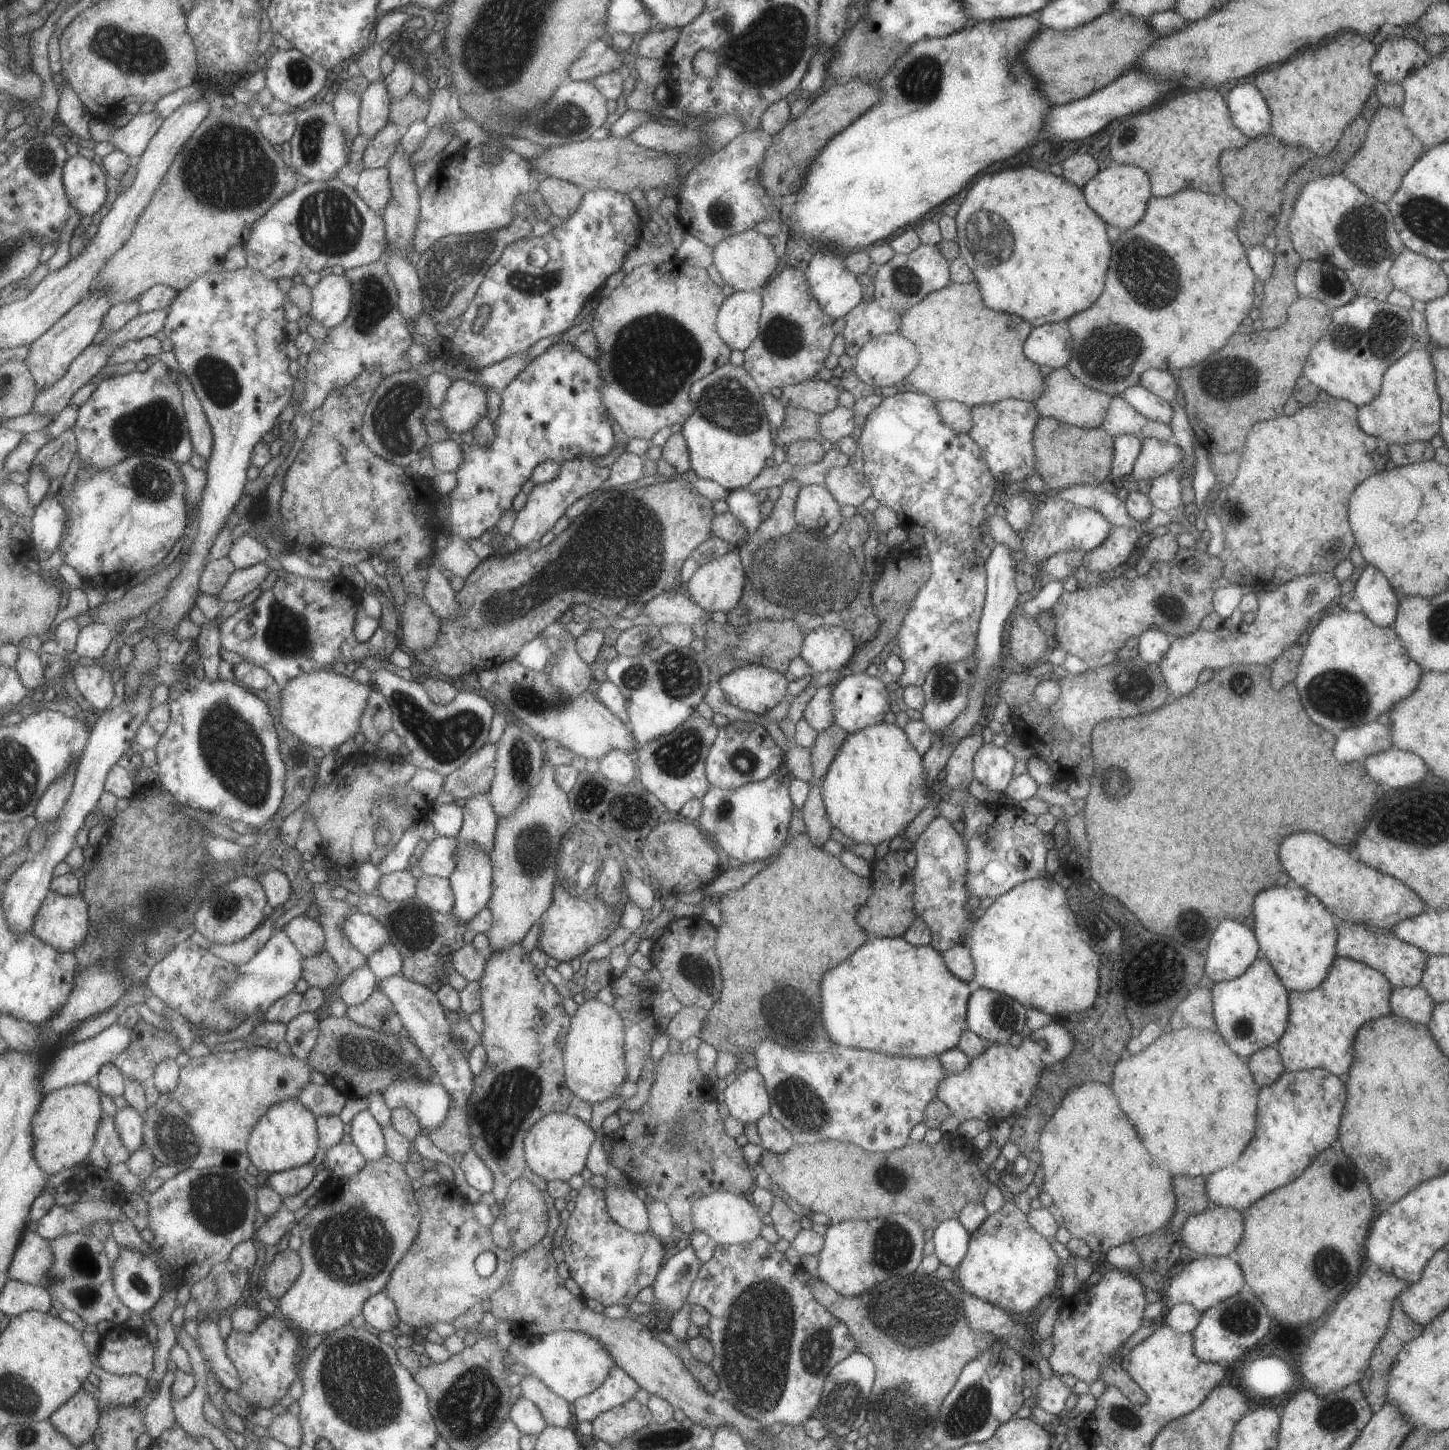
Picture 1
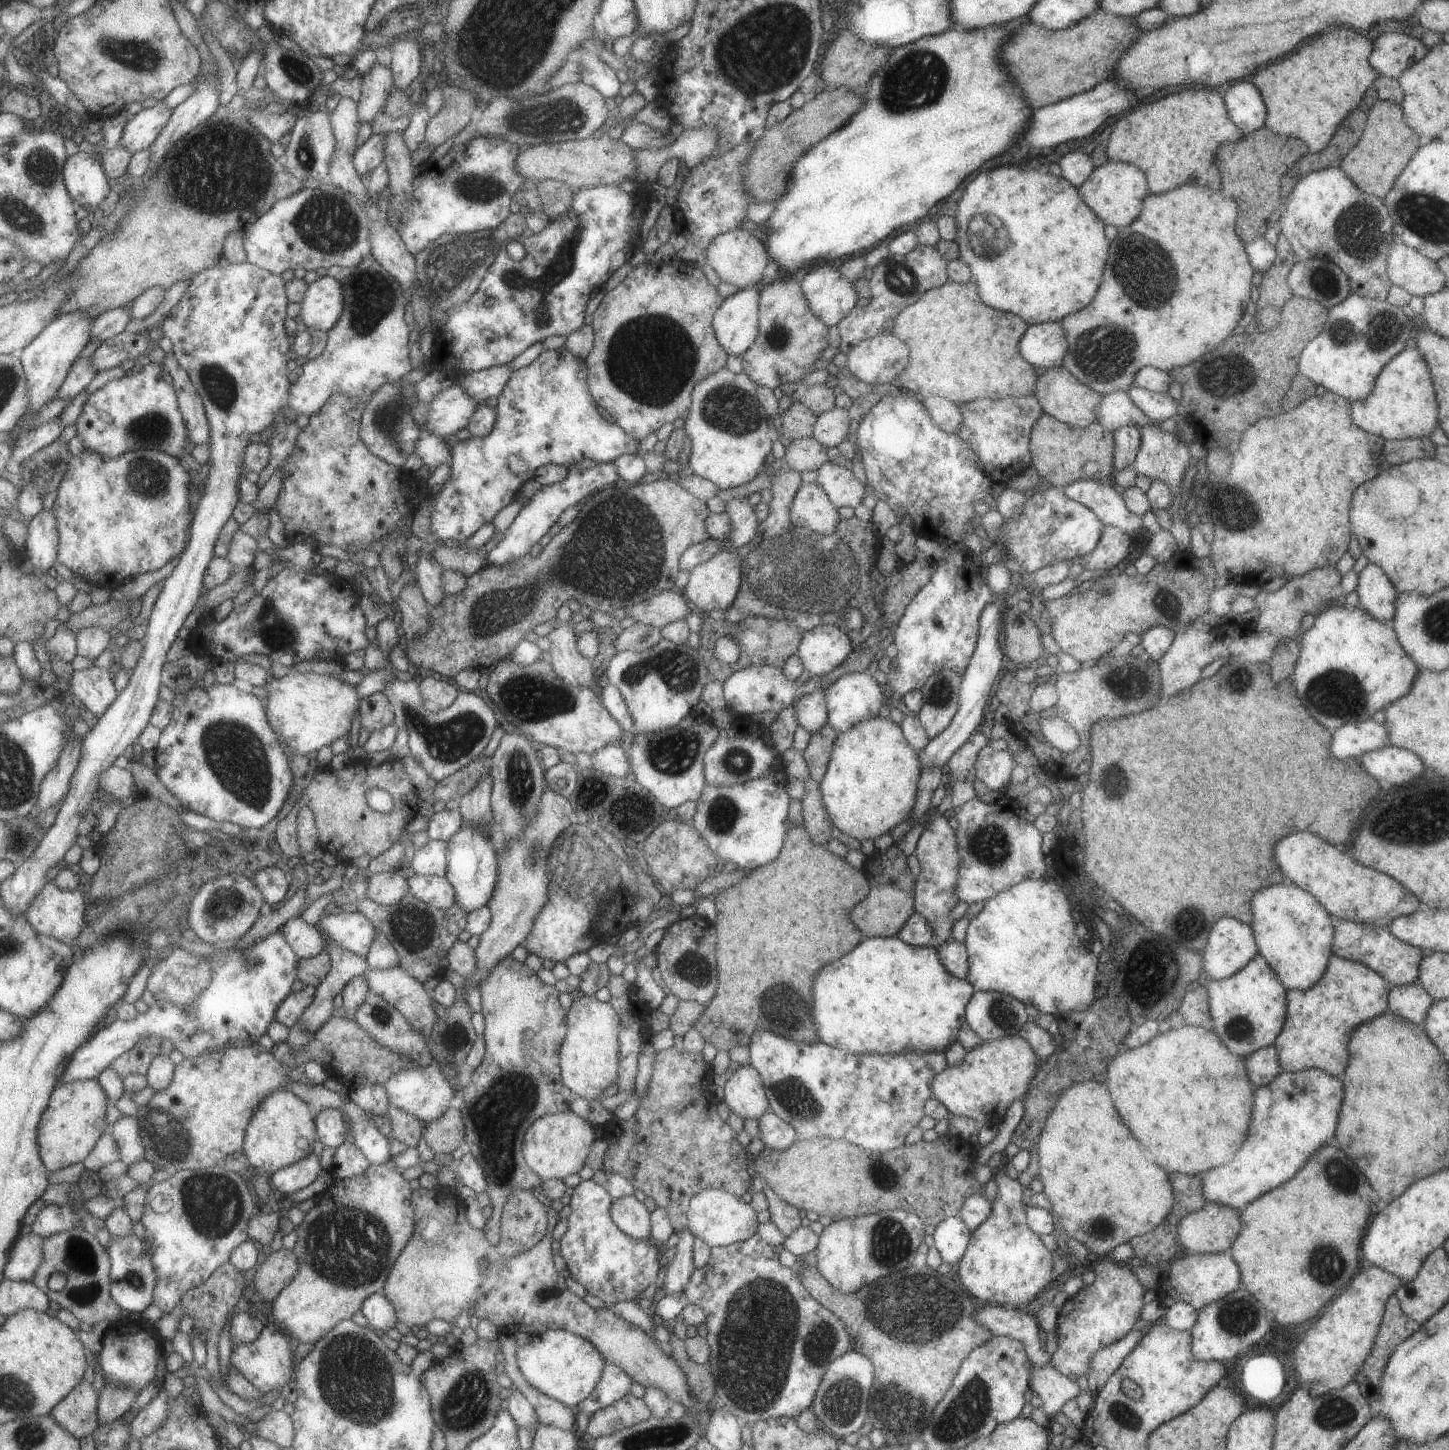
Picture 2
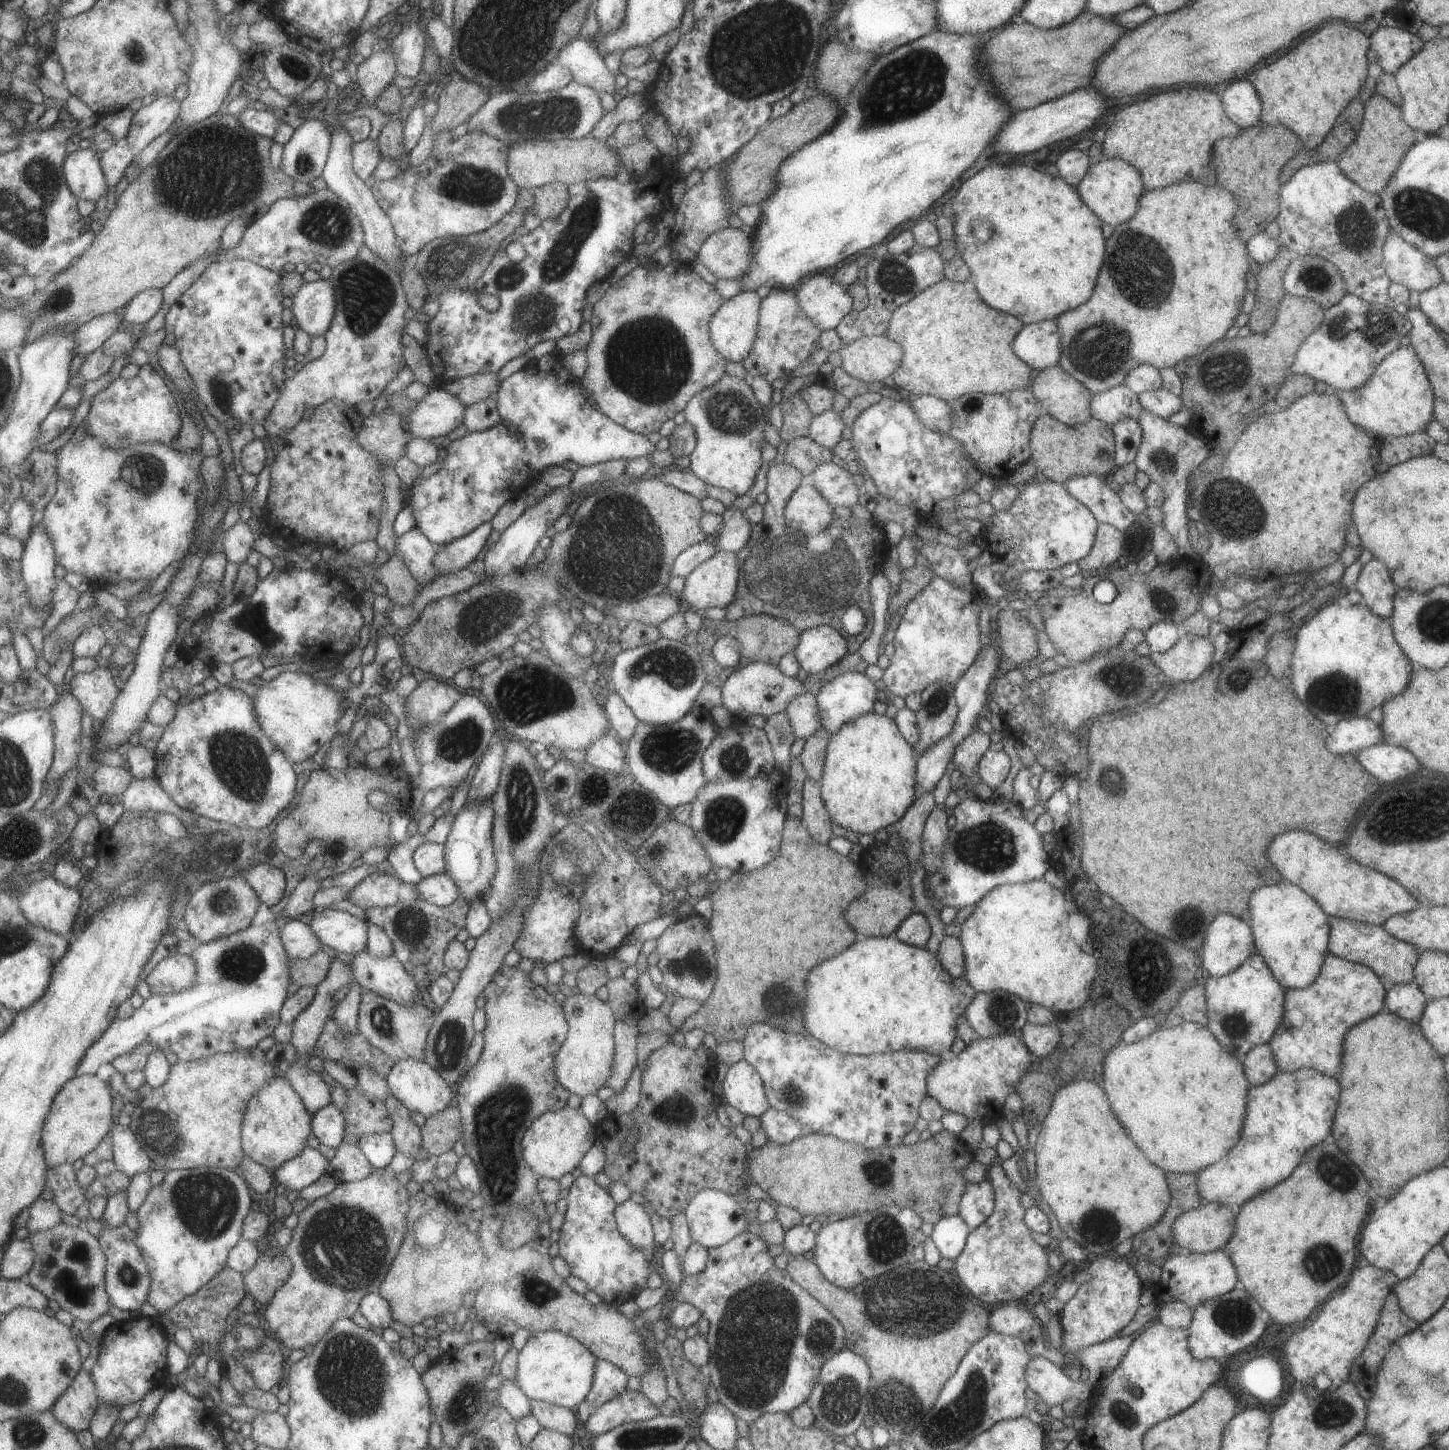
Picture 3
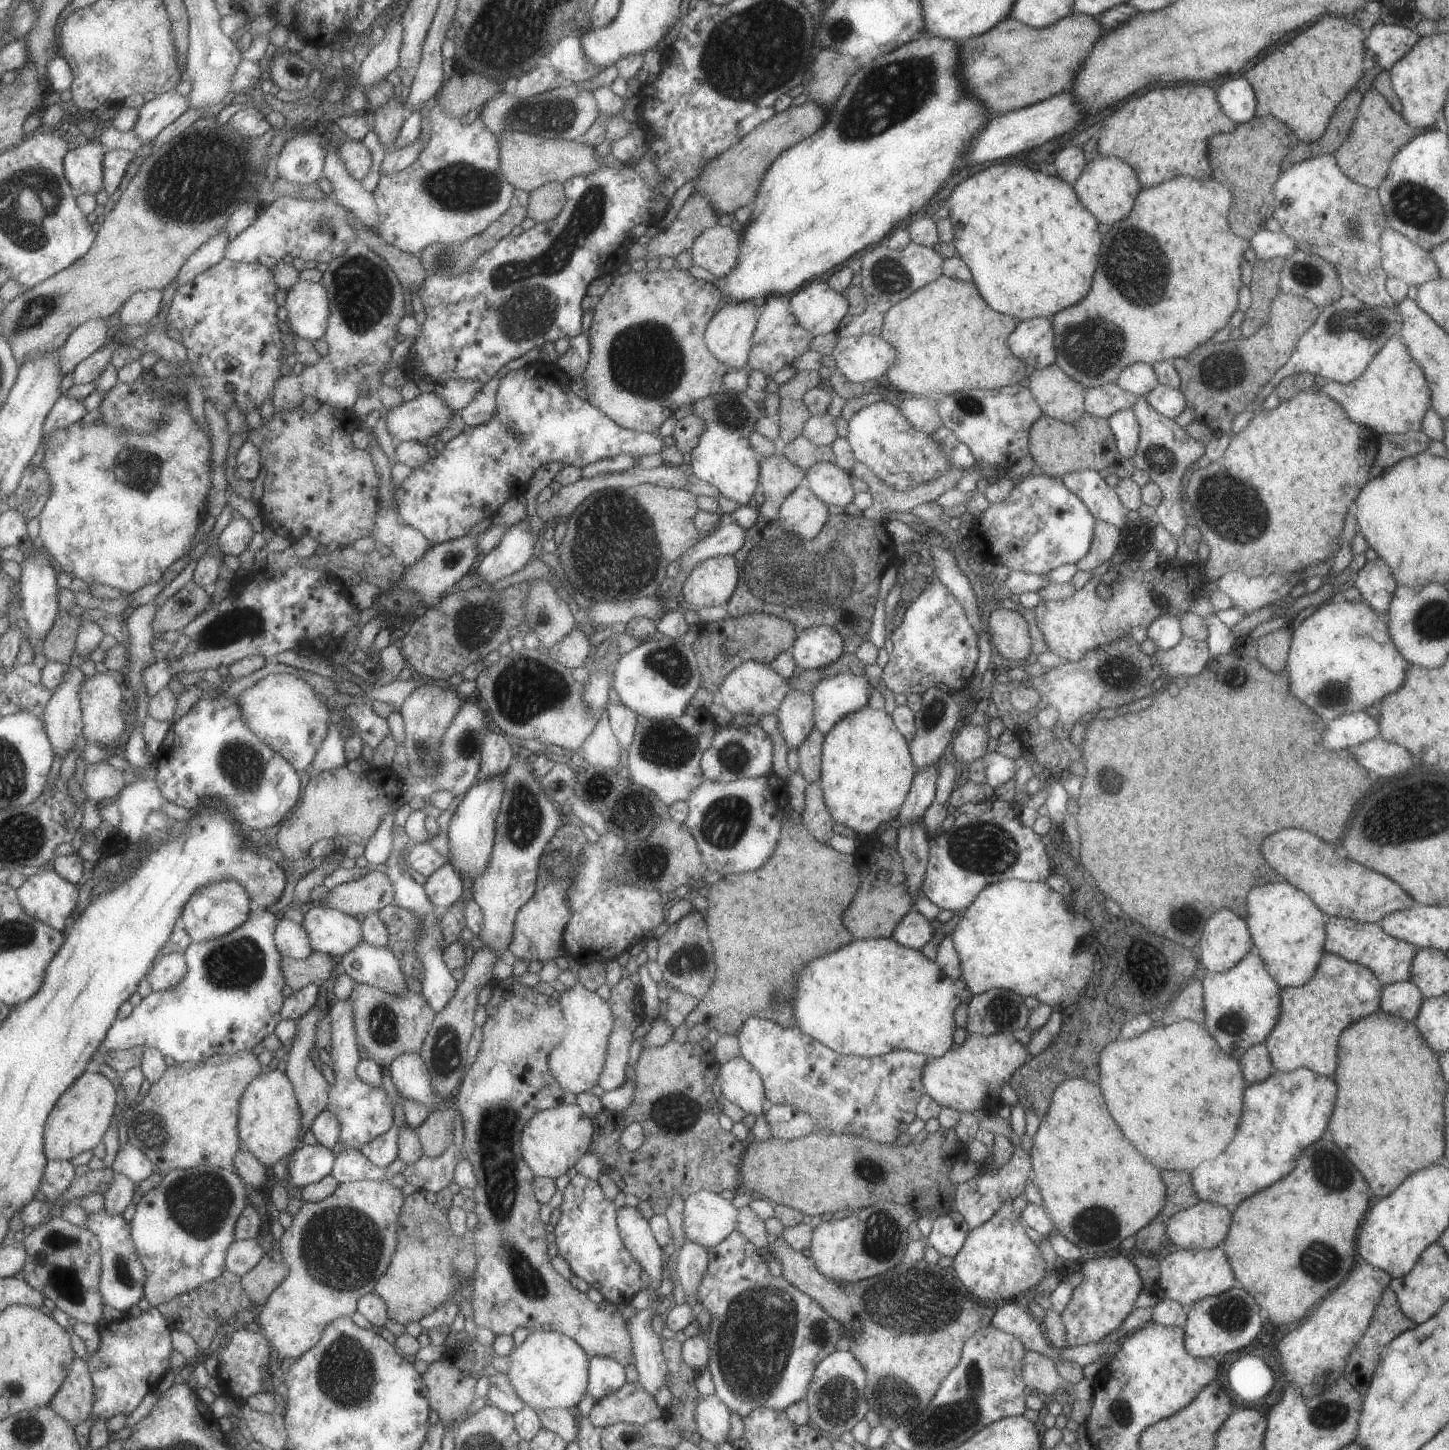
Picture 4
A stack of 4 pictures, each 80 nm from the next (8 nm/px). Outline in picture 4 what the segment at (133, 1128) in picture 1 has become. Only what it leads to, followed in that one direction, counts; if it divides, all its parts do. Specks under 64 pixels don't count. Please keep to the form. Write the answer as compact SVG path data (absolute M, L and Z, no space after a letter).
M130 1140L119 1147L113 1167L117 1173L128 1176L137 1184L147 1180L151 1174L158 1172L156 1164Z

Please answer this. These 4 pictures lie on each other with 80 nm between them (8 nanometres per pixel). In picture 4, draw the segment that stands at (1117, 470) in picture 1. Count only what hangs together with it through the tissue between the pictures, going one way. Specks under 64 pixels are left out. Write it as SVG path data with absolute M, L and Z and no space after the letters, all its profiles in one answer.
M1129 409L1118 410L1108 418L1108 425L1116 442L1117 456L1131 459L1139 442L1135 415Z

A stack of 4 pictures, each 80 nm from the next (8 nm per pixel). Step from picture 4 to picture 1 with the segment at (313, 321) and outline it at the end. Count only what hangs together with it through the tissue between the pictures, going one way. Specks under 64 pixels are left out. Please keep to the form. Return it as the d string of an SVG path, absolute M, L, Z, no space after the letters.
M325 276L310 292L309 318L325 328L341 324L352 309L352 286L345 276Z

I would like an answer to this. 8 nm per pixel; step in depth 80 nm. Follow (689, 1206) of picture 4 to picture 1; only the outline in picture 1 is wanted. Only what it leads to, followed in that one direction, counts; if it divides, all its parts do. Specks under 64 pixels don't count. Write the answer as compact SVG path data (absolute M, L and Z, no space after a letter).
M726 1191L711 1192L695 1198L690 1202L689 1216L695 1232L703 1232L707 1238L711 1238L716 1245L721 1246L751 1242L753 1238L760 1236L759 1230L762 1227L761 1213L757 1207L749 1204L745 1196Z

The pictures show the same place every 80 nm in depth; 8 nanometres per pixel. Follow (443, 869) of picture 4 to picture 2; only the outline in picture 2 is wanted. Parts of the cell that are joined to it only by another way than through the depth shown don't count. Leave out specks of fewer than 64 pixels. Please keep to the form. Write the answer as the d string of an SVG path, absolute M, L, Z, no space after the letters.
M415 874L406 881L408 890L417 900L436 909L445 910L455 903L453 887L446 877Z

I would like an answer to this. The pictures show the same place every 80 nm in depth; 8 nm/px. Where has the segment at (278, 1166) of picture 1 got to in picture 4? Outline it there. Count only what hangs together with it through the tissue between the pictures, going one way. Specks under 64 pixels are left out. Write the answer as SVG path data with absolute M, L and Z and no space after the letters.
M270 1066L264 1075L259 1075L248 1086L240 1106L240 1137L247 1148L268 1167L275 1166L279 1161L289 1159L302 1144L305 1133L304 1118L293 1081L284 1072L279 1072Z

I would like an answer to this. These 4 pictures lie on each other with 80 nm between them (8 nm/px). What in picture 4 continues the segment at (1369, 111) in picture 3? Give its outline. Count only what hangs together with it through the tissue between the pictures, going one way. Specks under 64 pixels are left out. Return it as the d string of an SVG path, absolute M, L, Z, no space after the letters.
M1370 88L1362 95L1358 115L1348 137L1334 152L1337 166L1353 182L1368 189L1375 189L1383 182L1394 154L1419 133L1417 127L1409 128L1407 122L1375 89Z

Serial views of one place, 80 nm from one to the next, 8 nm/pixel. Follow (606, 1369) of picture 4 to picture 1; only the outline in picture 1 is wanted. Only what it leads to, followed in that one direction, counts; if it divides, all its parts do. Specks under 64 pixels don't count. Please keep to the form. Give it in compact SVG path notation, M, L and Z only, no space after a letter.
M616 1365L611 1366L607 1378L603 1380L603 1383L596 1389L593 1390L590 1394L587 1394L586 1397L577 1398L575 1402L571 1405L571 1410L573 1416L577 1419L578 1422L589 1421L591 1423L593 1418L597 1414L602 1414L615 1406L620 1406L629 1400L629 1398L634 1398L635 1392L639 1390L639 1386L627 1375L621 1368L618 1368Z

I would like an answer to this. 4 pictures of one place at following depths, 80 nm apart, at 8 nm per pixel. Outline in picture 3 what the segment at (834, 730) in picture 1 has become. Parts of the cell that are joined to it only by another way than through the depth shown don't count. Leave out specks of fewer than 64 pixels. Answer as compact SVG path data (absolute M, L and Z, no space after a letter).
M820 726L805 739L798 759L805 769L807 778L819 781L822 777L825 751L829 737L830 734Z

